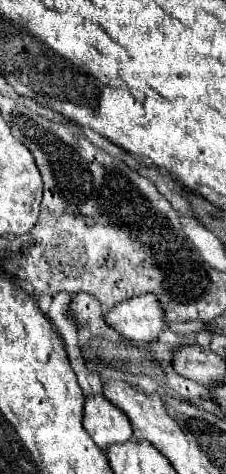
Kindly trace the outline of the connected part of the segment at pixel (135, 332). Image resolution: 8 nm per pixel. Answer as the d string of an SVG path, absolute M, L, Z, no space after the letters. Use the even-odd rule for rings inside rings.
M150 293L114 305L104 319L118 335L132 343L150 343L166 327L164 311Z

